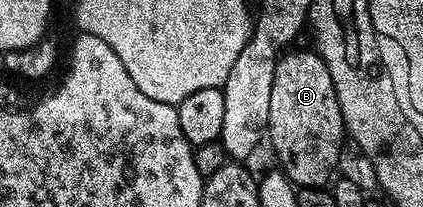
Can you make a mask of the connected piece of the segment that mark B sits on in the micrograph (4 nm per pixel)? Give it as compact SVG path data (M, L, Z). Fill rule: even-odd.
M306 49L290 52L283 52L275 63L267 121L268 142L270 141L279 163L282 164L279 165L281 172L285 173L289 181L293 181L298 187L322 187L335 176L334 168L342 157L342 140L345 142L348 137L346 124L342 118L340 103L336 99L332 75L328 75L328 67L321 57L317 52L310 50L309 53Z

